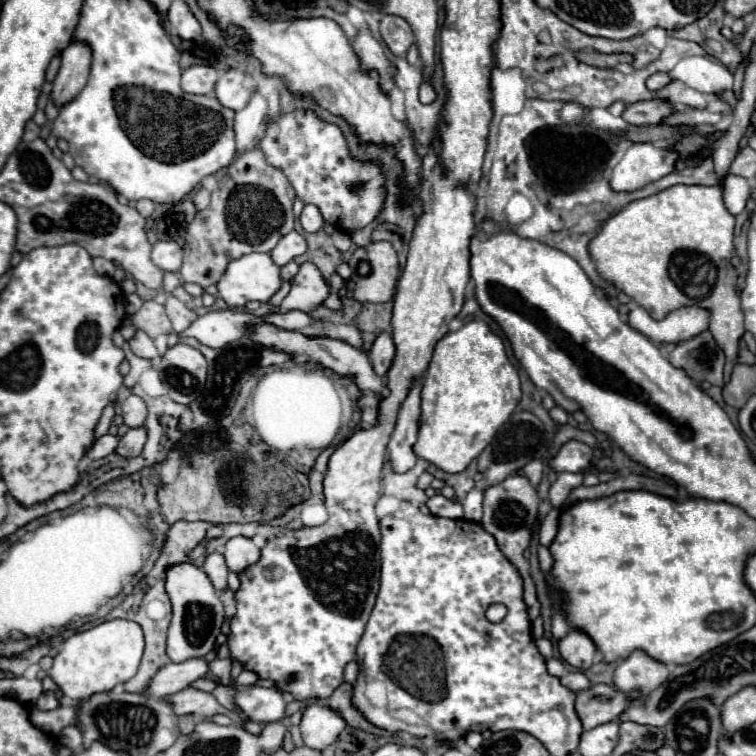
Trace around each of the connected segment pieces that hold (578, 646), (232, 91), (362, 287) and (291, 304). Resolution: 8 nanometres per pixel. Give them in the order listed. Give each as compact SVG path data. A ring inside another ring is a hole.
M570 630L568 636L560 640L558 652L564 662L568 662L570 666L574 666L578 670L590 668L596 660L596 654L598 654L596 646L582 630Z
M228 70L220 76L216 88L214 88L214 96L220 100L222 106L230 108L230 110L242 110L248 100L250 100L250 92L242 86L246 72L242 70Z
M372 242L364 248L358 248L350 258L352 280L356 282L354 298L360 302L388 302L394 294L398 280L398 256L390 242Z
M304 262L298 270L298 274L292 278L292 286L288 296L282 300L280 312L290 310L302 310L312 312L316 310L324 300L328 298L328 282L318 270L316 264Z

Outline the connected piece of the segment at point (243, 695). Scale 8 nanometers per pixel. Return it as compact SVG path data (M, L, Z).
M240 686L236 694L236 704L248 718L260 724L280 722L286 716L286 702L276 688Z

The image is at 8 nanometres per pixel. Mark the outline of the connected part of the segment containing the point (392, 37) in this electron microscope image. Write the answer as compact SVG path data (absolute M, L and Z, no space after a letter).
M384 16L380 20L380 34L394 56L406 56L408 48L414 44L414 34L400 16Z

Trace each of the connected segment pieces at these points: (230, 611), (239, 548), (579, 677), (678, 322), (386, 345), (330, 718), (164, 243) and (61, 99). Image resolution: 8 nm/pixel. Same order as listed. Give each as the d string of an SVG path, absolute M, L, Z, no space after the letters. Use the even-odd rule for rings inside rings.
M226 586L226 588L218 590L218 596L220 596L222 604L224 604L226 616L228 616L228 618L232 618L232 616L234 616L234 612L236 612L236 606L234 606L234 592L232 592L232 590Z
M236 536L226 542L224 558L226 558L228 568L238 574L260 558L260 550L258 550L258 546L254 546L254 542L250 538Z
M568 672L564 678L560 678L560 682L568 688L568 690L572 690L572 692L582 692L582 690L586 690L588 686L590 686L590 682L588 682L588 678L582 674L582 672Z
M638 306L628 314L628 324L636 332L642 332L646 338L650 338L654 344L678 344L708 330L708 312L698 306L690 306L670 312L664 320L652 320L650 314Z
M382 332L372 342L372 348L370 348L370 362L374 366L374 372L378 376L384 376L386 370L390 368L392 360L394 360L394 342L392 342L392 336L390 336L390 332Z
M312 704L304 710L302 722L300 722L300 732L302 732L302 740L308 748L324 750L336 742L336 738L344 730L344 726L346 726L346 722L334 710L320 706L320 704Z
M160 240L152 246L152 262L162 270L180 270L182 248L174 240Z
M74 40L68 48L62 50L60 58L62 58L62 66L52 88L52 100L56 106L70 102L84 88L90 76L92 52L86 42Z

